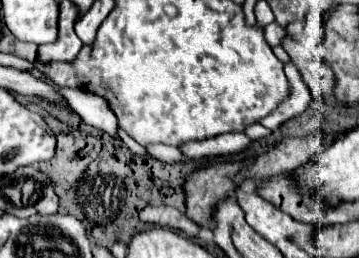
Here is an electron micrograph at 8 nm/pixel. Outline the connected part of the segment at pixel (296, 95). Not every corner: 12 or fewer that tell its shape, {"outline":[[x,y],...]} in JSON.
{"outline":[[294,63],[284,67],[290,85],[278,109],[258,121],[270,131],[310,105],[310,91]]}

